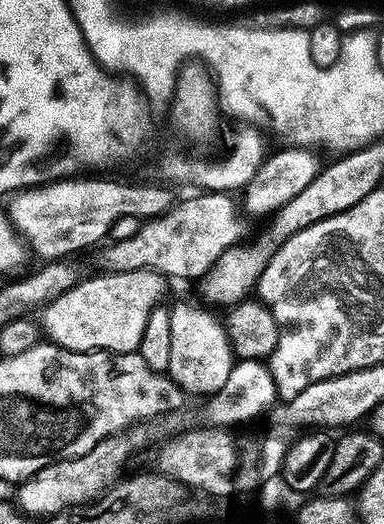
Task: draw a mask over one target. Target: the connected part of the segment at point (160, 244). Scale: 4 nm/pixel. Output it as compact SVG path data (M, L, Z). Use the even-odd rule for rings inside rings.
M201 191L199 194L192 194L192 197L189 200L184 200L181 202L173 203L172 207L164 213L163 216L155 216L152 220L146 220L141 223L138 234L134 234L134 238L122 238L121 240L112 240L109 243L109 248L104 252L104 268L109 272L125 272L126 270L154 270L162 278L168 278L168 276L173 276L176 280L193 280L193 282L199 281L204 277L210 270L210 266L214 266L214 262L218 262L222 258L222 254L227 248L233 248L236 245L239 245L241 241L245 238L244 236L244 224L240 221L240 212L241 209L238 207L236 209L236 204L232 201L233 197L227 192L206 192Z

